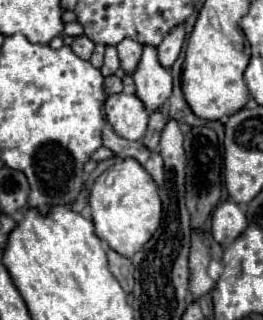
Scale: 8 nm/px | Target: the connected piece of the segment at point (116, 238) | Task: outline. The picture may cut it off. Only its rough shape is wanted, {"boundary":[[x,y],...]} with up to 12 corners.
{"boundary":[[135,159],[95,179],[95,235],[131,259],[161,223],[157,185]]}

